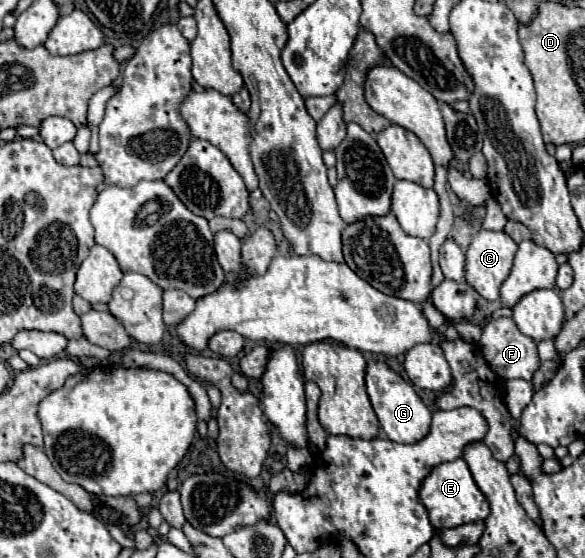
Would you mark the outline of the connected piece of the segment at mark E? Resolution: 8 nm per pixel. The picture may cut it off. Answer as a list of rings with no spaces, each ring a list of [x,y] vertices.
[[[459,457],[459,459],[451,461],[451,463],[437,465],[433,469],[433,473],[429,473],[429,477],[423,481],[421,491],[419,491],[419,499],[427,507],[429,519],[433,523],[433,527],[437,527],[437,529],[459,527],[463,523],[485,519],[489,515],[489,511],[491,511],[487,497],[481,493],[477,483],[473,481],[471,471],[469,471],[463,457]]]

